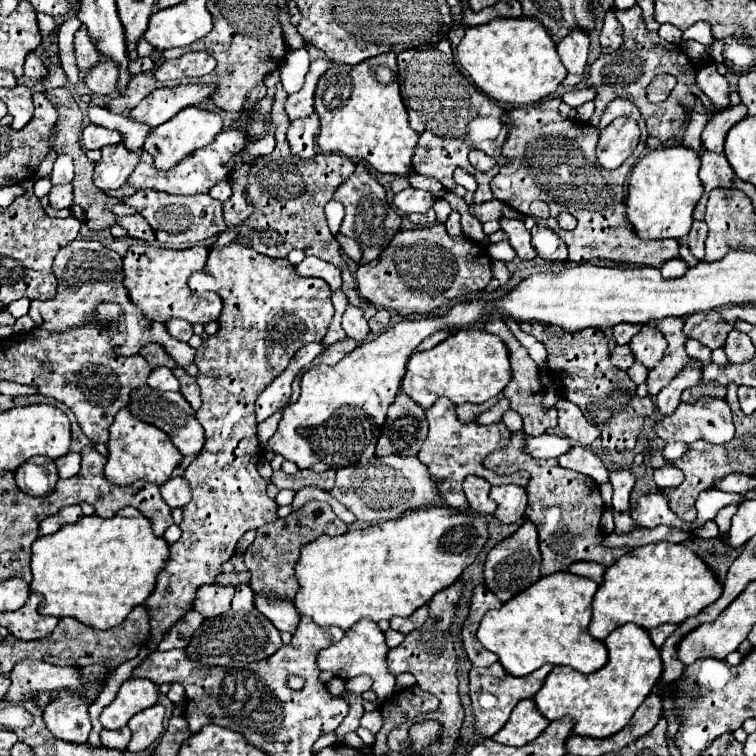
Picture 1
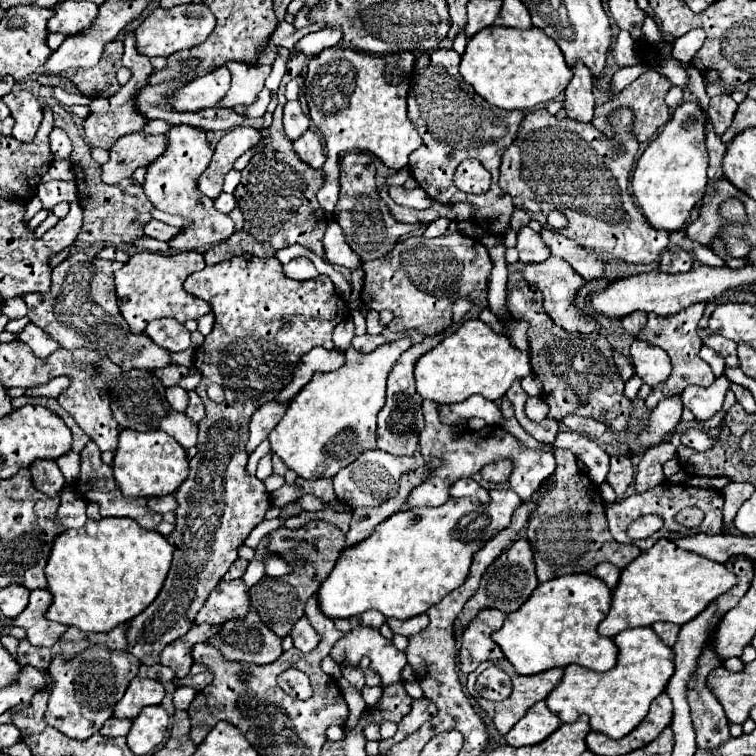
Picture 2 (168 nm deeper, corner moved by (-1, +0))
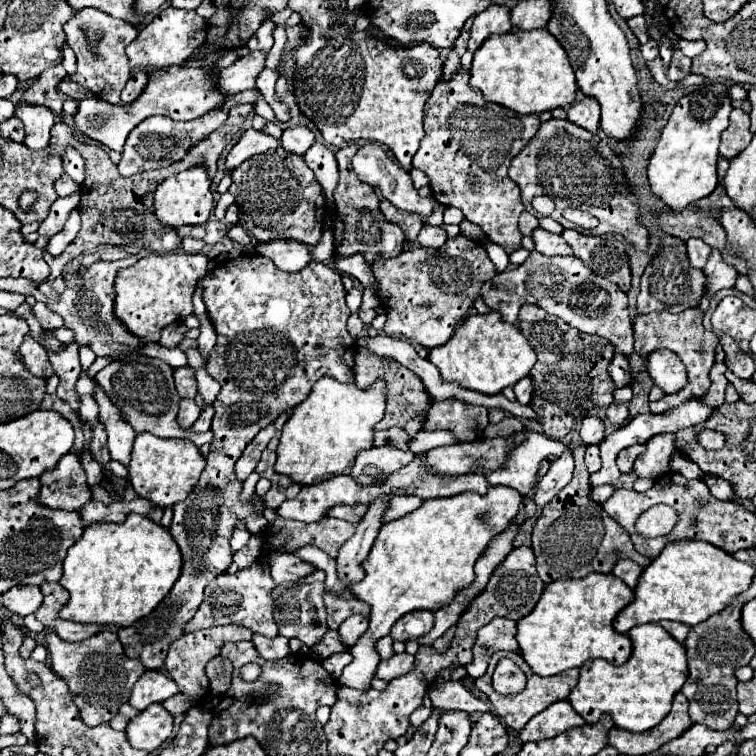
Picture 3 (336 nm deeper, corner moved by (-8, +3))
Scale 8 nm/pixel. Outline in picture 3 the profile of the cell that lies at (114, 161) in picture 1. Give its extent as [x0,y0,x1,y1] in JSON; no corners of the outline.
[118,110,228,176]

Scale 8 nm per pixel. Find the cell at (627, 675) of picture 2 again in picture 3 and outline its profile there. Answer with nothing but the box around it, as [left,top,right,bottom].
[568,624,688,732]

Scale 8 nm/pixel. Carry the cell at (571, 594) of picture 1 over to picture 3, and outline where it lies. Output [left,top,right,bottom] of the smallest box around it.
[518,572,634,676]

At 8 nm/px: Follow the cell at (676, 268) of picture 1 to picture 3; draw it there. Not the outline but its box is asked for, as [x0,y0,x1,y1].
[686,238,712,268]

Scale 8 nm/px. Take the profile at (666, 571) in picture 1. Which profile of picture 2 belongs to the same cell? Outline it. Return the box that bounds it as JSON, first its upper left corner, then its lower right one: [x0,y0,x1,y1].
[597,539,737,637]

